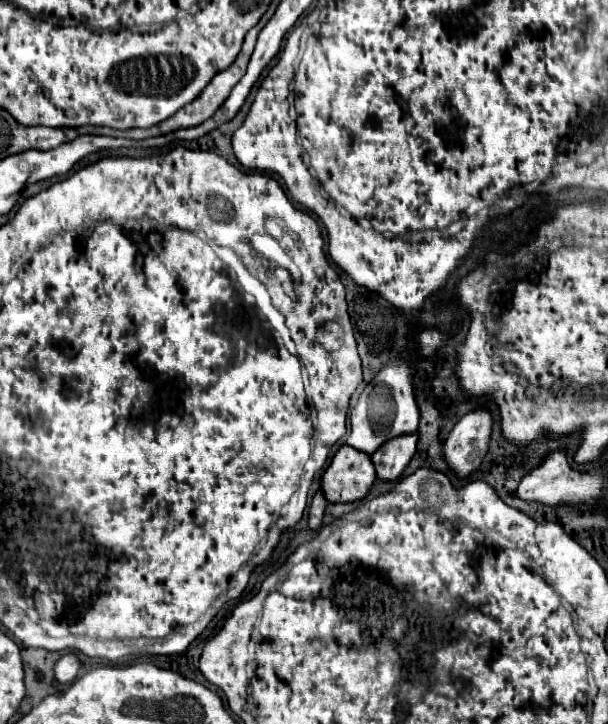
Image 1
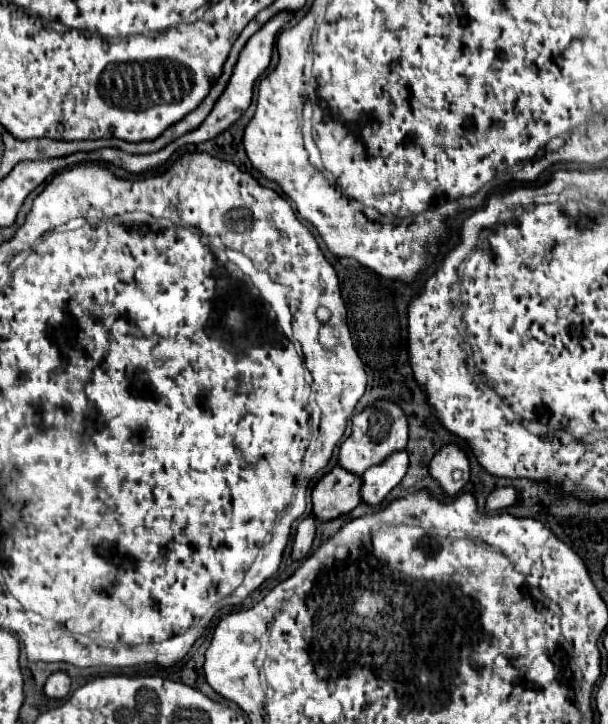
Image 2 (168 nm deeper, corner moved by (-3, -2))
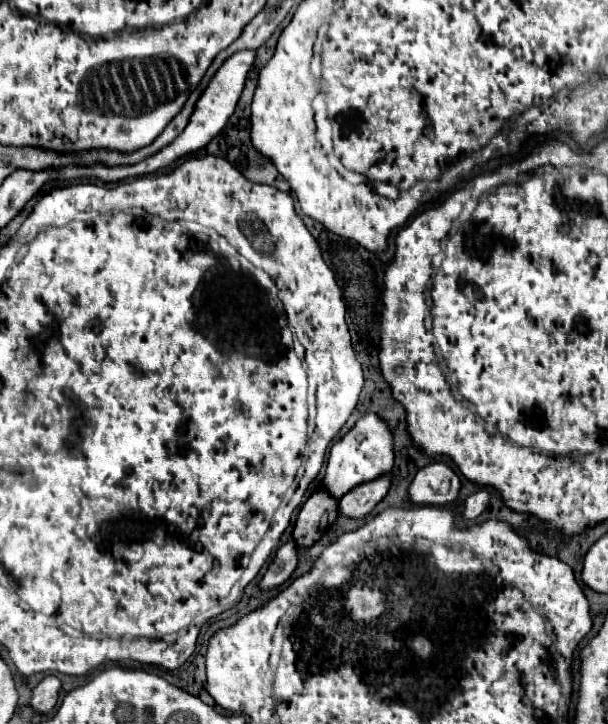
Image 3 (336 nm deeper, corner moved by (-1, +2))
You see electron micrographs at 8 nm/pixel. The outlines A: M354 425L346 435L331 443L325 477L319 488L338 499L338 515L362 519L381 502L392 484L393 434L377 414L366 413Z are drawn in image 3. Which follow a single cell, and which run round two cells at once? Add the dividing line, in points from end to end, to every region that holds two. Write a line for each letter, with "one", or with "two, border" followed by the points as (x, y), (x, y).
A: two, border (390, 474), (385, 473), (371, 481), (359, 483), (338, 499)

